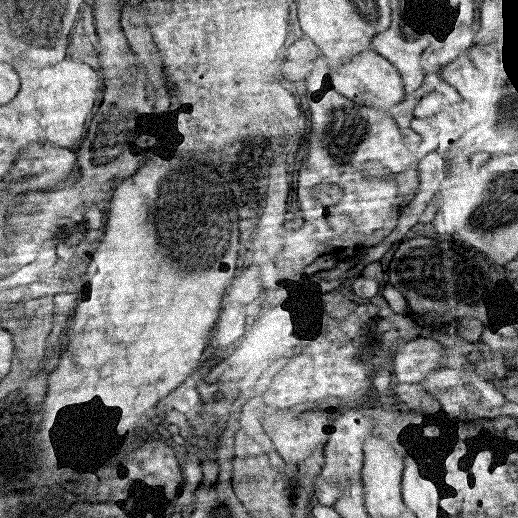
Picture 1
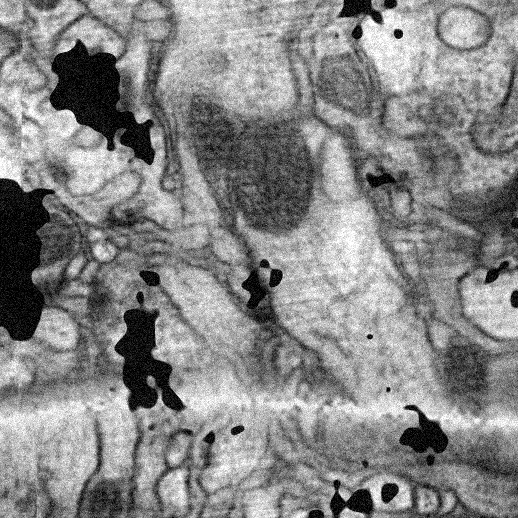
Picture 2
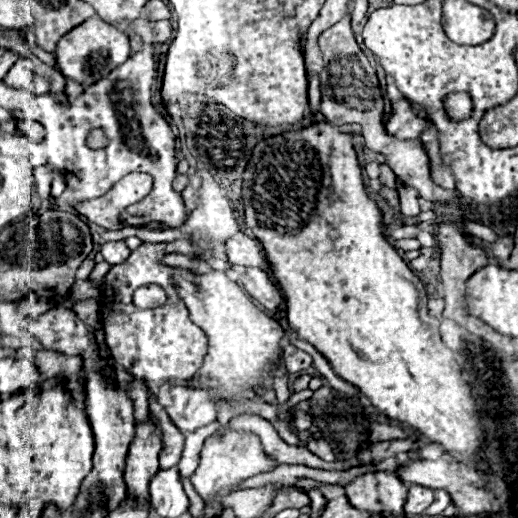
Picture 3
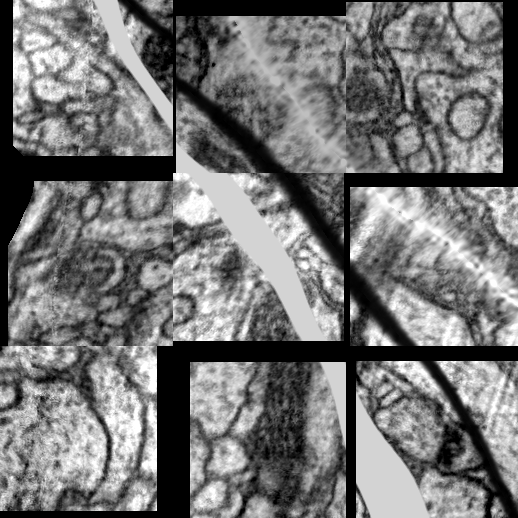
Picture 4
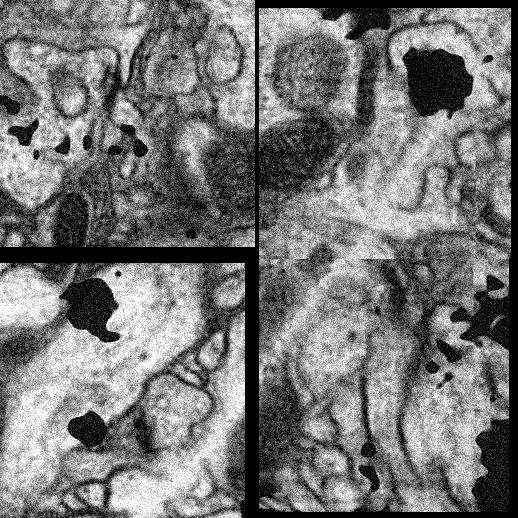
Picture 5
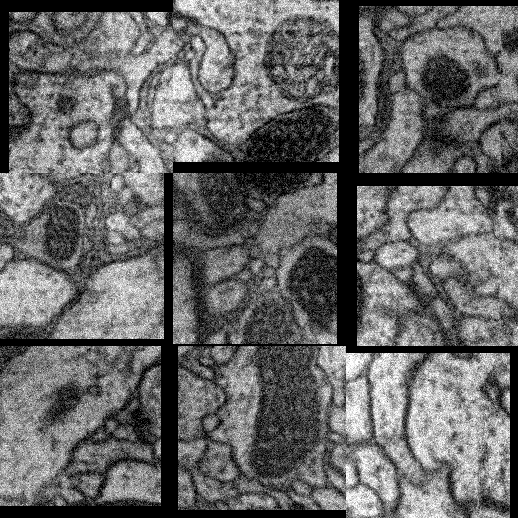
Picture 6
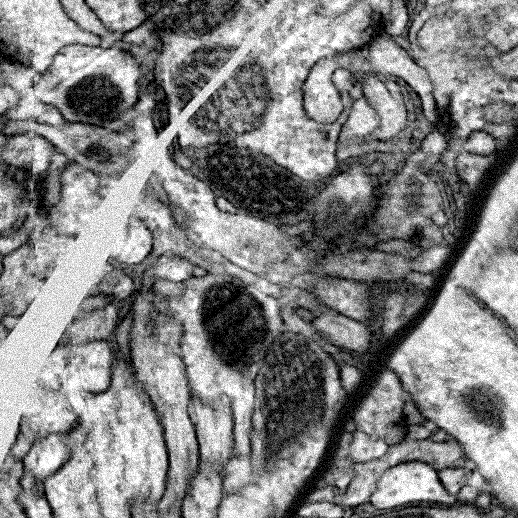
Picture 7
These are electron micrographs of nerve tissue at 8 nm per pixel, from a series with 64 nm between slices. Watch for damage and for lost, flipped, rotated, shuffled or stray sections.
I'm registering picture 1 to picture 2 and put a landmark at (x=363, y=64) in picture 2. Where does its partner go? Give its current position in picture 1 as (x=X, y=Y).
(x=95, y=115)

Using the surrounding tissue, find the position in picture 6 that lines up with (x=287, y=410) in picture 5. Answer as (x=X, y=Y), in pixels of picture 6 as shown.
(x=307, y=401)

